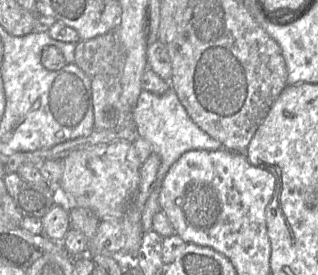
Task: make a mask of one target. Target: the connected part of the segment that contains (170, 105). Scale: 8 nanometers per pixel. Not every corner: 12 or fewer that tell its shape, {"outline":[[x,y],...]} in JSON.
{"outline":[[171,86],[142,89],[132,110],[139,136],[161,159],[142,213],[161,211],[163,179],[191,150],[225,148],[192,121]]}

